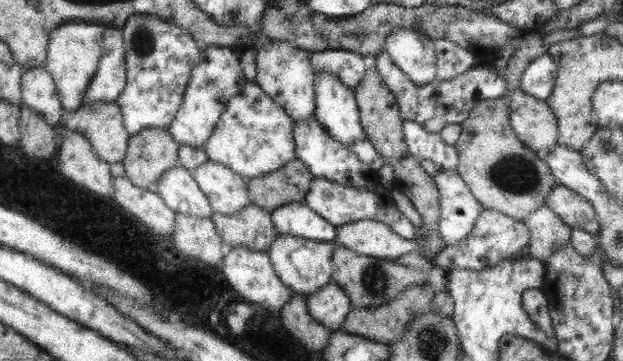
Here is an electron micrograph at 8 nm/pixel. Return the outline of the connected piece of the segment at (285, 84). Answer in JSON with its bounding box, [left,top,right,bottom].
[256,40,317,122]

